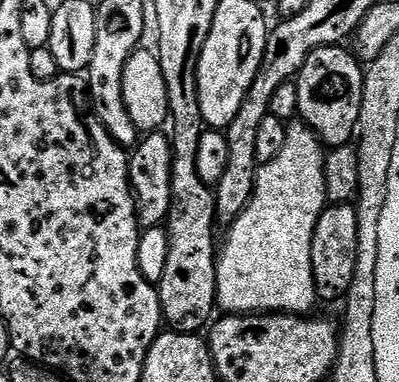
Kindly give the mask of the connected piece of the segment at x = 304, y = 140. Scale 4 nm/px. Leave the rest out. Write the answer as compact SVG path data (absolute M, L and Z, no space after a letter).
M293 123L289 125L287 139L279 150L279 155L271 159L271 163L260 166L257 170L257 182L253 188L253 198L247 203L245 210L240 213L228 226L229 234L219 249L217 258L217 303L226 314L229 315L260 315L263 313L292 313L294 315L309 315L314 312L313 304L318 304L317 288L315 287L315 275L311 267L311 243L315 235L315 227L319 223L319 215L327 207L325 195L325 180L323 179L323 167L325 166L326 150L323 148L319 138L309 130L304 123Z

